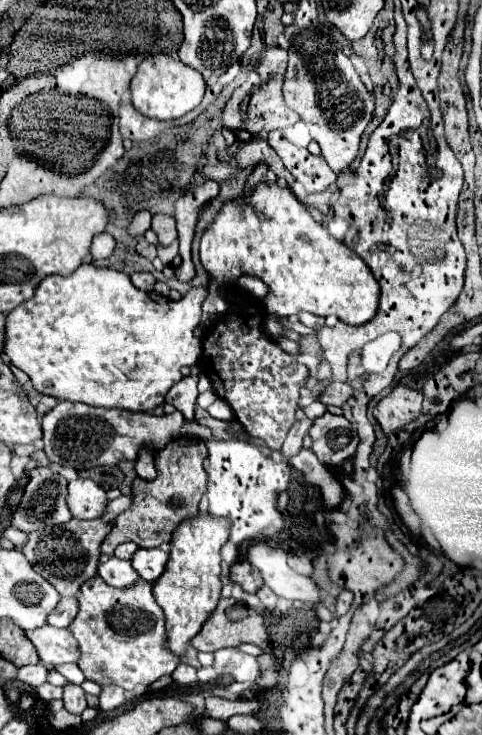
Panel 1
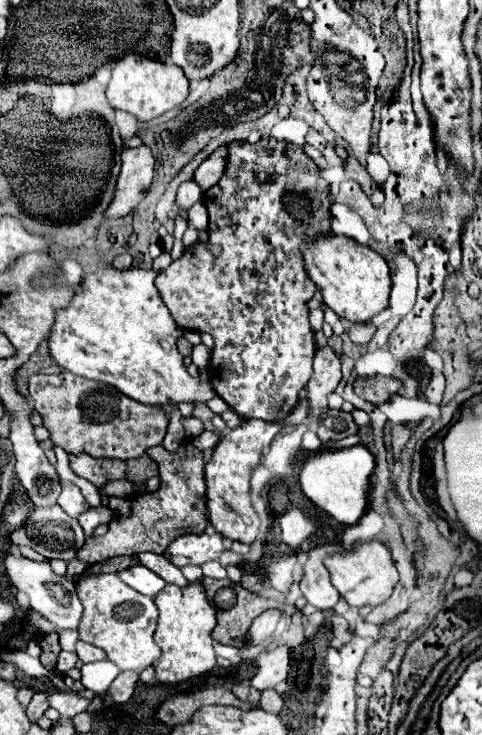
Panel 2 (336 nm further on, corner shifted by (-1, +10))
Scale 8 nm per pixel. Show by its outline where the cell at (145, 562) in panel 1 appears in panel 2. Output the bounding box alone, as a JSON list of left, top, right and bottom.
[165,532,225,568]

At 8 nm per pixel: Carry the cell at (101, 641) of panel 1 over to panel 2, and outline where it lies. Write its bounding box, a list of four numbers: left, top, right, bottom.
[75,574,161,674]

